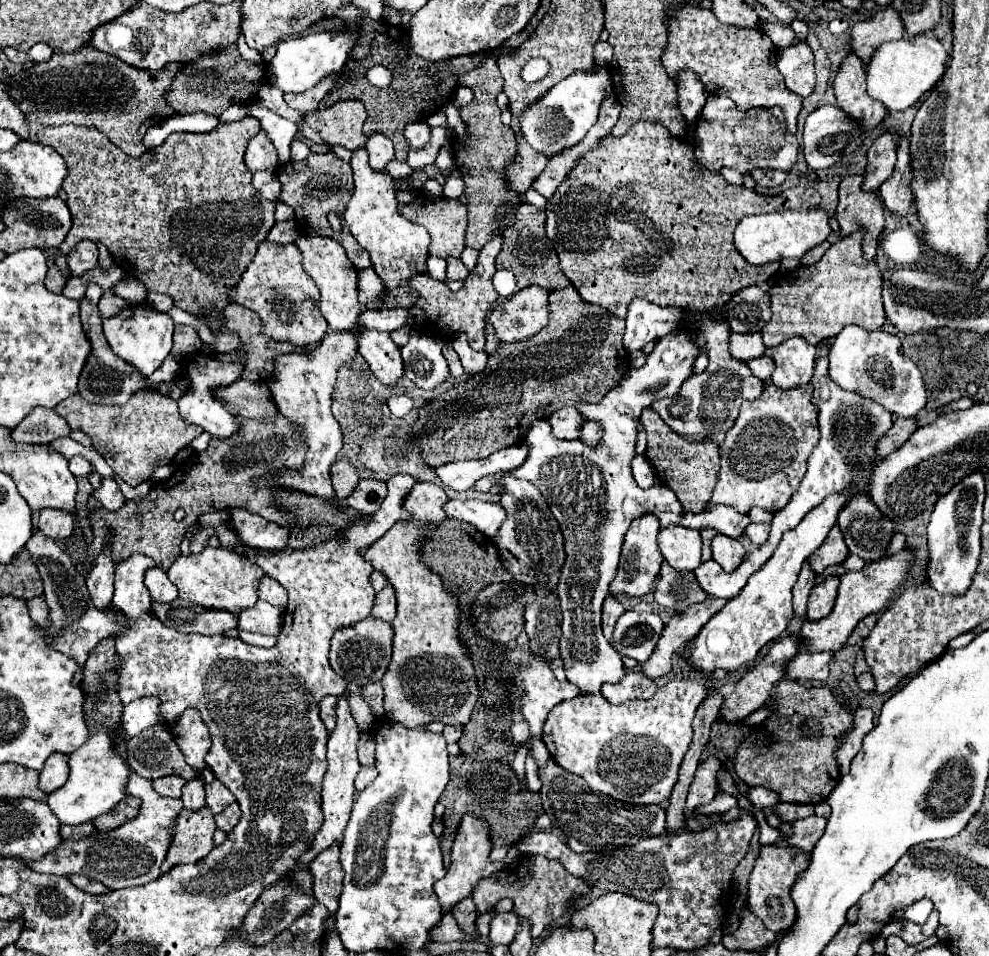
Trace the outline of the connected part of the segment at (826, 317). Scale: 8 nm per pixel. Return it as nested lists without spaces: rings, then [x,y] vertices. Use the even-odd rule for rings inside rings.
[[[863,231],[841,237],[819,263],[787,271],[775,287],[769,289],[773,317],[763,327],[765,347],[775,347],[793,335],[803,335],[811,345],[817,345],[821,339],[835,337],[845,325],[859,325],[867,331],[881,329],[885,323],[881,301],[883,279],[877,261],[863,259],[861,243]]]

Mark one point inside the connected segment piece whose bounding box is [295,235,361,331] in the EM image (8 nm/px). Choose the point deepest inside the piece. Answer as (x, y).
(324, 259)

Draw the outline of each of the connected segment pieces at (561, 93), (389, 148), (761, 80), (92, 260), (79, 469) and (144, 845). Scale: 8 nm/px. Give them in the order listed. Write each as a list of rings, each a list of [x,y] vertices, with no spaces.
[[[593,65],[593,69],[589,71],[575,71],[573,75],[559,81],[553,89],[549,89],[541,99],[521,111],[519,133],[535,151],[545,153],[547,157],[553,157],[567,147],[575,147],[575,143],[579,143],[595,125],[599,107],[603,99],[611,95],[611,91],[613,87],[607,67]]]
[[[371,133],[367,137],[367,151],[369,151],[369,165],[375,171],[385,171],[385,165],[395,159],[395,151],[393,151],[393,143],[387,135],[383,133]]]
[[[687,5],[675,15],[669,25],[669,43],[663,51],[663,67],[675,77],[681,69],[691,69],[699,75],[705,89],[711,95],[727,95],[741,111],[751,107],[781,107],[787,127],[797,131],[797,117],[803,105],[803,97],[787,91],[783,75],[775,67],[777,47],[767,35],[759,35],[757,29],[739,29],[723,25],[715,19],[711,9],[699,5]]]
[[[85,239],[85,241],[79,241],[71,249],[71,253],[67,255],[67,261],[69,261],[69,267],[71,267],[73,275],[83,275],[85,271],[89,271],[97,265],[97,257],[99,257],[97,245],[93,241]]]
[[[73,457],[73,459],[69,461],[69,469],[71,469],[71,473],[77,475],[77,477],[87,477],[89,471],[91,471],[91,463],[89,463],[87,459],[83,459],[83,457]]]
[[[131,775],[127,791],[131,791],[131,795],[141,799],[141,811],[135,819],[107,833],[93,831],[89,837],[81,841],[63,841],[55,851],[45,855],[41,861],[31,863],[31,869],[37,873],[51,873],[65,877],[85,875],[89,879],[103,883],[109,889],[137,887],[155,881],[161,875],[159,869],[171,843],[171,825],[179,815],[179,811],[183,809],[183,801],[157,795],[151,787],[151,781],[139,775]]]

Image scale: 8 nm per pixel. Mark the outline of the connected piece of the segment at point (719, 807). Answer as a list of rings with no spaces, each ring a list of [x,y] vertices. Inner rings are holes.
[[[719,791],[711,803],[697,807],[693,813],[695,813],[695,815],[701,815],[701,813],[705,813],[705,815],[711,815],[711,813],[725,813],[725,811],[729,811],[731,807],[737,807],[737,803],[739,803],[737,797]]]

